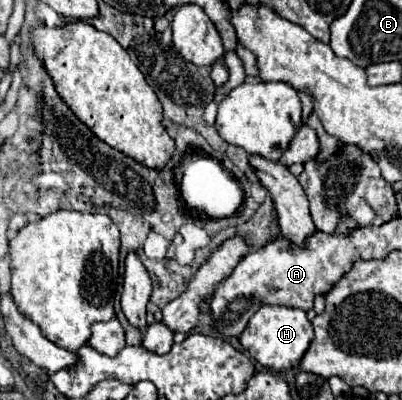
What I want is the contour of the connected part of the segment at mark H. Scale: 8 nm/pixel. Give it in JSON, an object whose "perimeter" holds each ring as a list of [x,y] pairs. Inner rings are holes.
{"perimeter":[[[262,306],[250,318],[246,330],[240,334],[240,344],[244,350],[248,350],[248,354],[258,364],[284,374],[300,364],[304,352],[312,342],[312,336],[314,336],[314,330],[304,310],[286,308],[286,306]]]}

